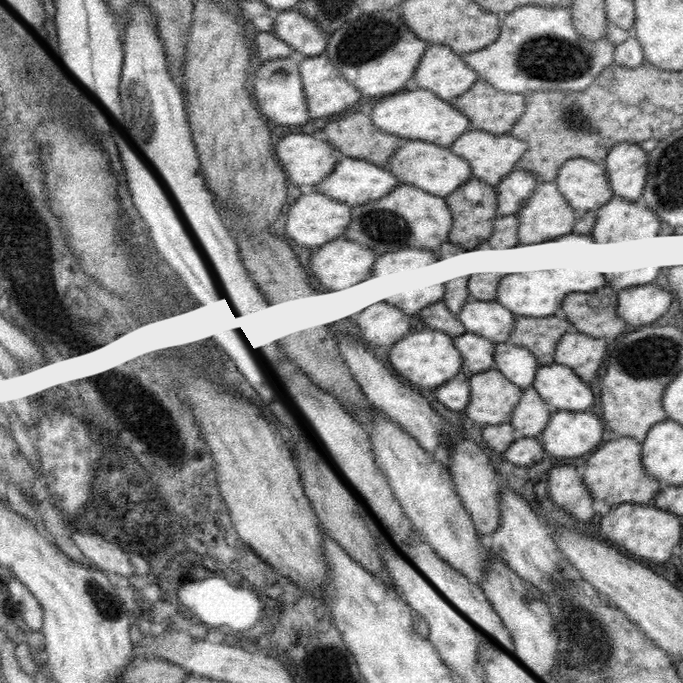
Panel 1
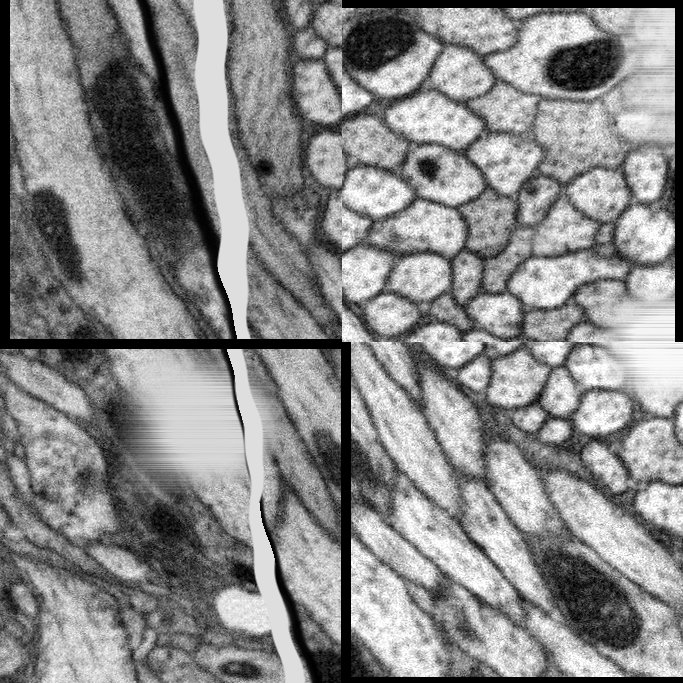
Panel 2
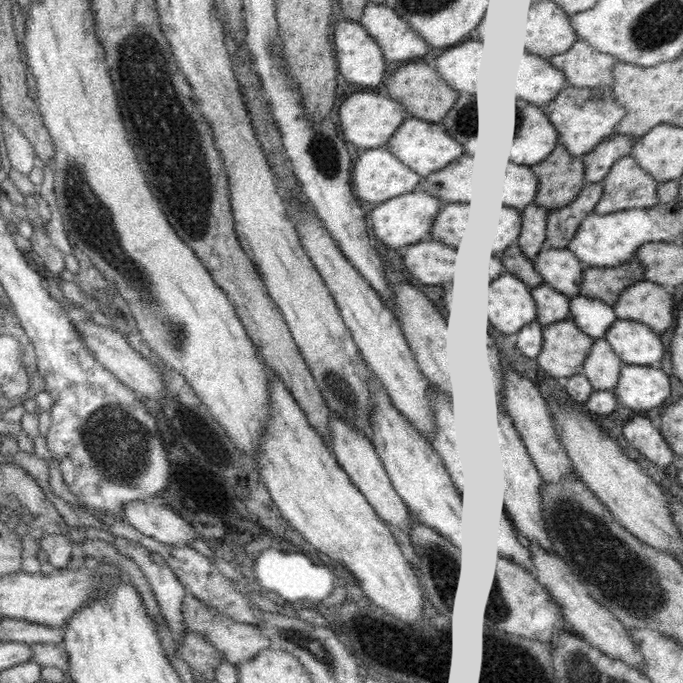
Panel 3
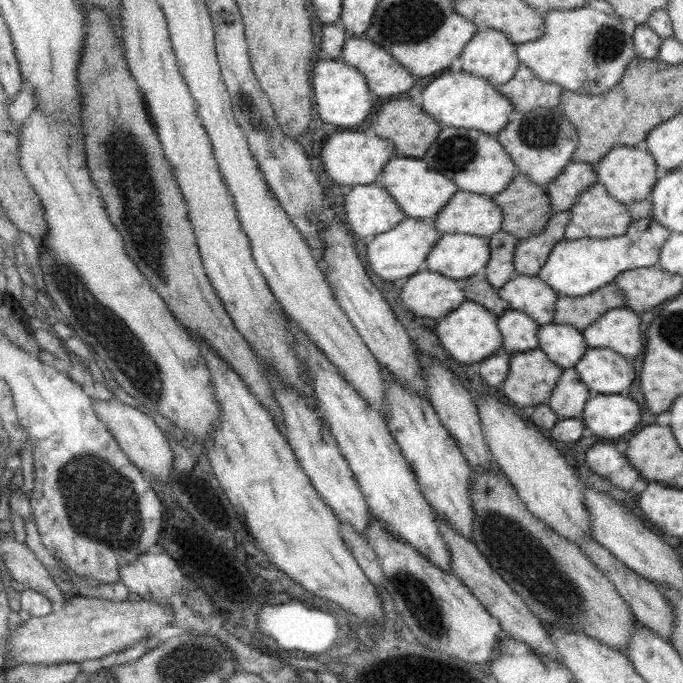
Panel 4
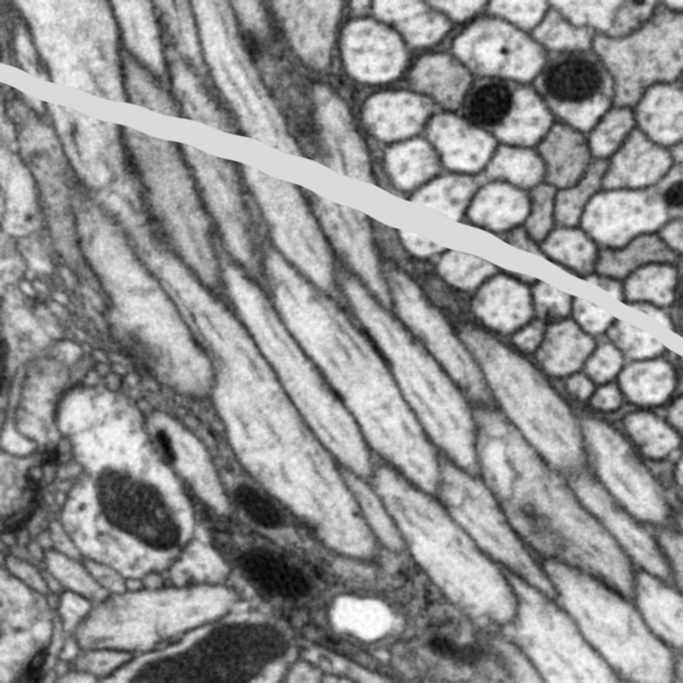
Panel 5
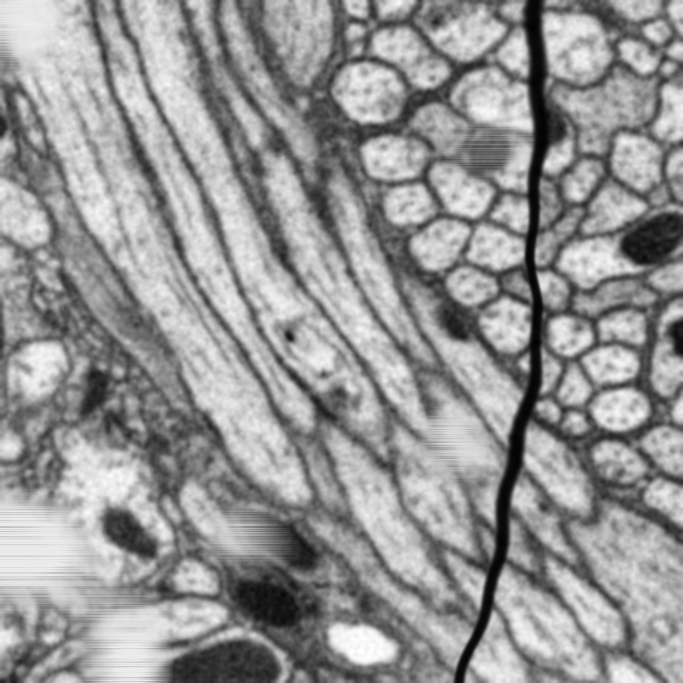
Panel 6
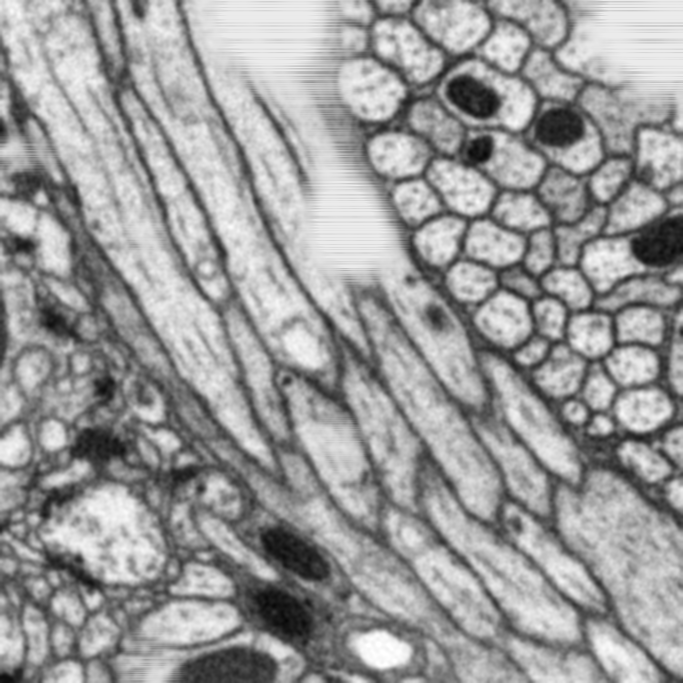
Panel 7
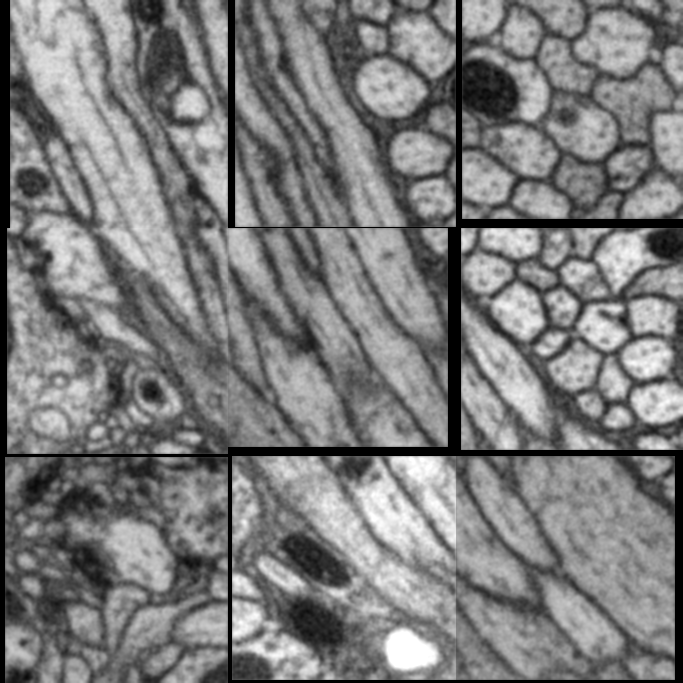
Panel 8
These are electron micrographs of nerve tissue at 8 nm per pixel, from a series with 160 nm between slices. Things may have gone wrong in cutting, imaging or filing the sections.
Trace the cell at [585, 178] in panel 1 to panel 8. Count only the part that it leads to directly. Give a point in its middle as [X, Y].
[676, 138]

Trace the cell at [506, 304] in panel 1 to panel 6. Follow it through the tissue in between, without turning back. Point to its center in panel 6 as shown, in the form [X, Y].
[586, 261]

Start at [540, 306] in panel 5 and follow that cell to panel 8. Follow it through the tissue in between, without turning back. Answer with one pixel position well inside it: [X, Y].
[562, 306]

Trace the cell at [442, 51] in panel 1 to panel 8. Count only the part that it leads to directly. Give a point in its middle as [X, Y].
[521, 34]

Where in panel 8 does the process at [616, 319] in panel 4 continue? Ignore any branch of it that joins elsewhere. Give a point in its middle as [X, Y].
[649, 315]

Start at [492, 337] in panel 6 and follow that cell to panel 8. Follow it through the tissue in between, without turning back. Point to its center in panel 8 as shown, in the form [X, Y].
[517, 310]

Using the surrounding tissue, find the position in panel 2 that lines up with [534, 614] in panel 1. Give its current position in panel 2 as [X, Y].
[554, 589]

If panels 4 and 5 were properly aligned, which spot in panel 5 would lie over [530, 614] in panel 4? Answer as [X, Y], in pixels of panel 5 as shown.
[562, 590]

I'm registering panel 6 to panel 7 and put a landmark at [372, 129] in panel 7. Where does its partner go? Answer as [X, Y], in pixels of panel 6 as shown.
[382, 130]

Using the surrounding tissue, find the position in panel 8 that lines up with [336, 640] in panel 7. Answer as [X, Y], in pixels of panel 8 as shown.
[339, 636]

